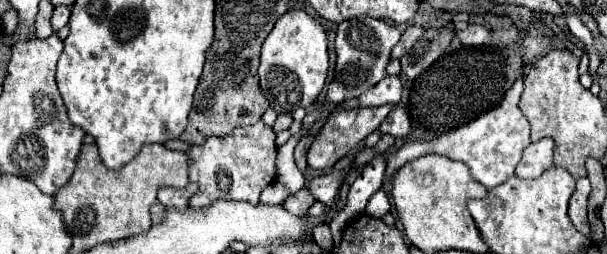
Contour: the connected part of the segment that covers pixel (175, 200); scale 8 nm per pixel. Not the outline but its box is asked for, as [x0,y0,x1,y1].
[158,183,198,209]

